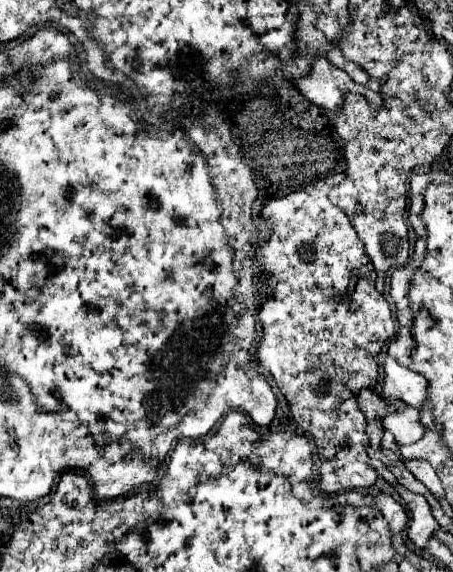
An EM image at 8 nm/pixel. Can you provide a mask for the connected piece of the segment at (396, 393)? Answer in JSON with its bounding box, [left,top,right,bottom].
[383,357,427,411]

